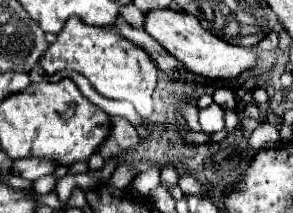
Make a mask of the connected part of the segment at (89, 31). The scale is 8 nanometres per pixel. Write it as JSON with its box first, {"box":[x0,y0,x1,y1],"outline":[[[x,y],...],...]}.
{"box":[40,16,158,118],"outline":[[[72,16],[58,34],[58,40],[50,44],[44,56],[40,58],[40,66],[48,76],[60,70],[76,70],[78,74],[88,78],[92,88],[104,98],[132,102],[142,118],[150,118],[154,112],[152,92],[156,86],[158,68],[140,46],[132,44],[114,30],[88,26],[78,16]]]}

